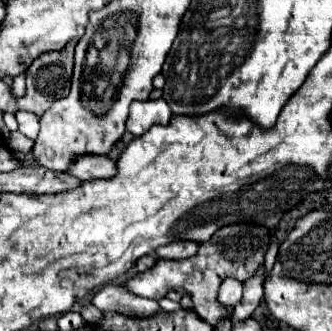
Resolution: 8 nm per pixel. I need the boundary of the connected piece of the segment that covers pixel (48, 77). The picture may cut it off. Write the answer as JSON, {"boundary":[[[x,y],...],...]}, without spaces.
{"boundary":[[[77,39],[69,41],[61,51],[45,53],[27,69],[27,93],[25,97],[17,99],[21,111],[31,111],[41,117],[57,99],[69,93],[75,45]]]}

